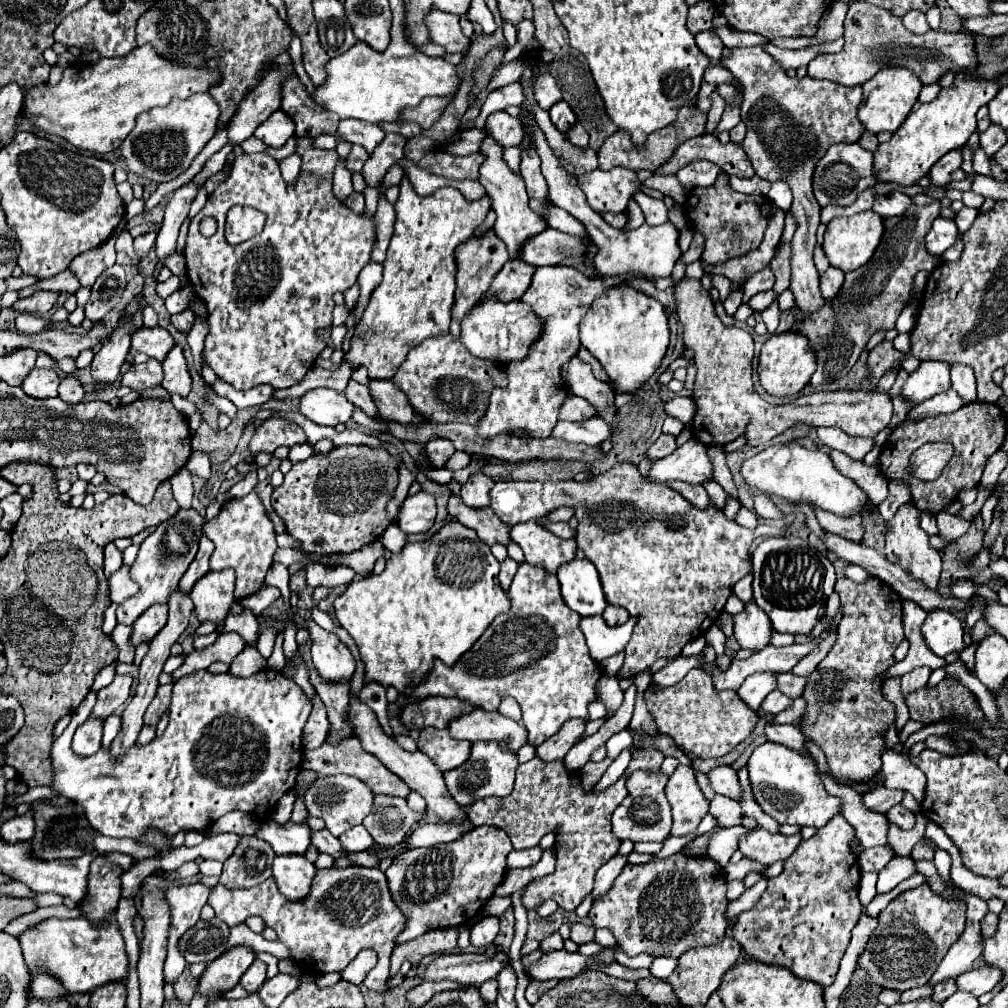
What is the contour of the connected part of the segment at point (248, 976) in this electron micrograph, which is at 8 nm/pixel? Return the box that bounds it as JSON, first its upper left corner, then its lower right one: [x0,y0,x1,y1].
[241,960,267,992]

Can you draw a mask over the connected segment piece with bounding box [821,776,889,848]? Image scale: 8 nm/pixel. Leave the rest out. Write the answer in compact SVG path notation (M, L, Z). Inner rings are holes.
M821 776L825 782L825 788L829 794L839 796L843 800L841 808L843 808L843 818L855 828L855 836L859 838L863 848L873 848L873 846L887 846L887 818L883 814L875 814L869 812L863 802L861 802L861 794L857 794L853 788L849 786L841 786L837 782L833 782L829 776Z

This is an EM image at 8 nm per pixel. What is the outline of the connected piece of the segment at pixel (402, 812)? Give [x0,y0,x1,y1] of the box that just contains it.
[363,794,427,846]

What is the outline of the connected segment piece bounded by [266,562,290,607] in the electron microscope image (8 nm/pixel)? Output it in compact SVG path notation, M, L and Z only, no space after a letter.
M273 562L266 575L266 583L267 585L279 588L281 596L288 607L290 606L289 579L288 568L284 564Z

